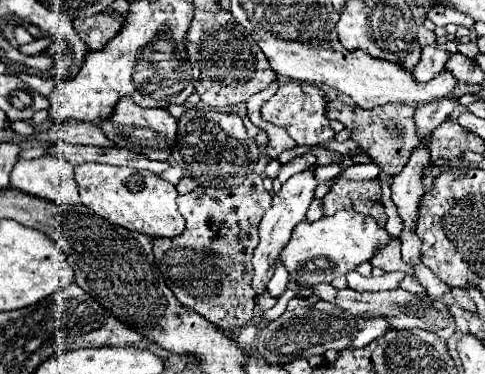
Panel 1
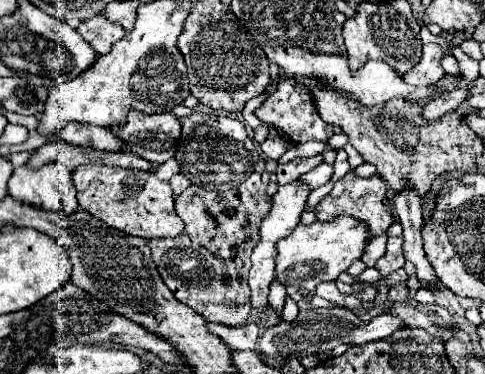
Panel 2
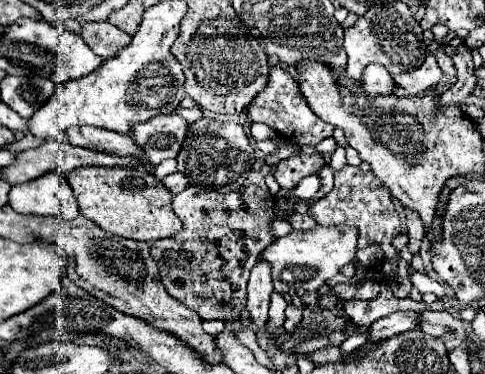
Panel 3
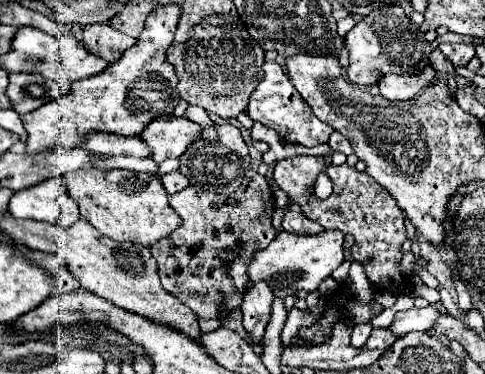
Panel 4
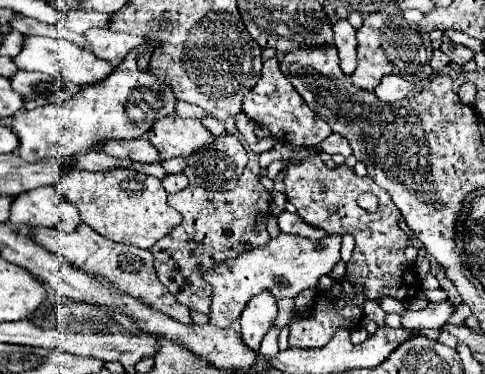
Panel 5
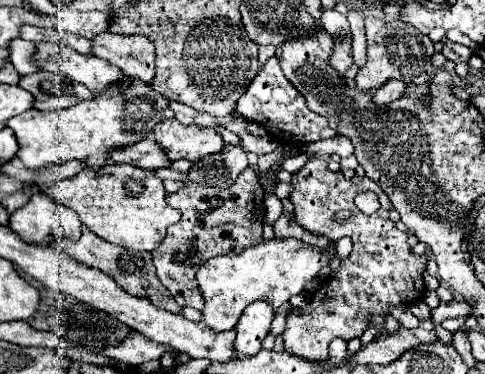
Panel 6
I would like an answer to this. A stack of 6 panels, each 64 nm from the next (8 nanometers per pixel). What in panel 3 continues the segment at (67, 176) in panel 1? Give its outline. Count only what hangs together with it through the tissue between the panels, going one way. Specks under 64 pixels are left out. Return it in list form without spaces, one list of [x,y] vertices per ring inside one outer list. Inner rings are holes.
[[[48,172],[28,184],[12,184],[8,204],[22,214],[58,216],[62,220],[72,220],[80,214],[72,188],[60,172]]]

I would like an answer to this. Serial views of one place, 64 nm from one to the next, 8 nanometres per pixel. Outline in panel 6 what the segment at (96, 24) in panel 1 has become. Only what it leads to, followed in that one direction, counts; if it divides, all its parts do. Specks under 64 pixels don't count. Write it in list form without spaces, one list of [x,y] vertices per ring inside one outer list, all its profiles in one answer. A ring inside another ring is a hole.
[[[102,32],[92,38],[92,54],[118,66],[126,76],[136,76],[144,82],[154,78],[154,44],[144,36]]]

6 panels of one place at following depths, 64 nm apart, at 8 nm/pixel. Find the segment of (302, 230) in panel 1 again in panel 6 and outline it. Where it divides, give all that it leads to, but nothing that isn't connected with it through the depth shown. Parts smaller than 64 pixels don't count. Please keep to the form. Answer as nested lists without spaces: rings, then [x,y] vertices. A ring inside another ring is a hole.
[[[274,238],[252,246],[238,256],[214,256],[206,260],[196,274],[196,280],[206,300],[202,320],[216,332],[232,330],[236,328],[236,322],[248,304],[252,304],[254,300],[268,300],[274,308],[278,308],[294,294],[300,294],[324,266],[330,266],[334,258],[334,244],[326,250],[320,250],[296,238]]]

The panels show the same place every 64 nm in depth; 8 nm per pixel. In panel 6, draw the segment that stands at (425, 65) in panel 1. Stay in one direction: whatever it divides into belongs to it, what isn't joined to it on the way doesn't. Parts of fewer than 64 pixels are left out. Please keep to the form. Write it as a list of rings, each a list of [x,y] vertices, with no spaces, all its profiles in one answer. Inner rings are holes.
[[[388,80],[384,86],[374,90],[372,98],[376,104],[390,104],[406,94],[406,84],[402,80]]]

